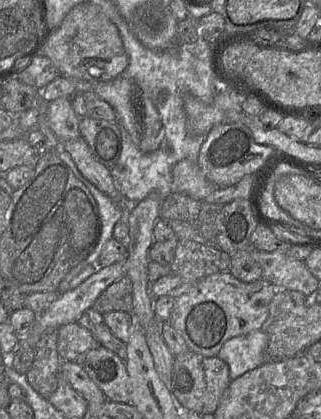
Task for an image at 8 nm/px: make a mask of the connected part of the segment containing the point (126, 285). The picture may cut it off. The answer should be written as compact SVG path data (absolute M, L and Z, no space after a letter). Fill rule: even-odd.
M124 275L108 286L96 299L93 309L101 314L122 311L131 313L133 310L133 287L127 275Z

